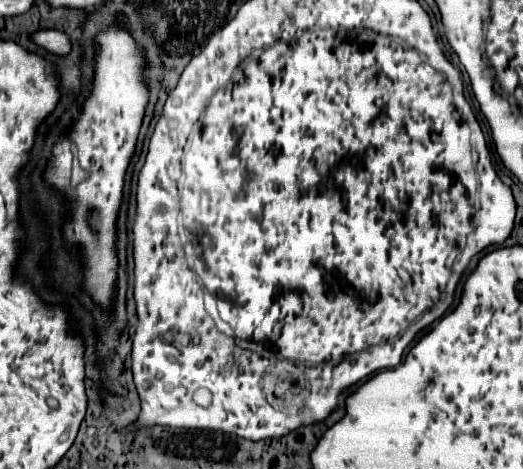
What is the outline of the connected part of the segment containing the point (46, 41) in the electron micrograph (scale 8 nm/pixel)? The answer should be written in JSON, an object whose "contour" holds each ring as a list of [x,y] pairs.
{"contour":[[[36,30],[30,34],[30,42],[52,54],[68,54],[70,42],[60,30]]]}

